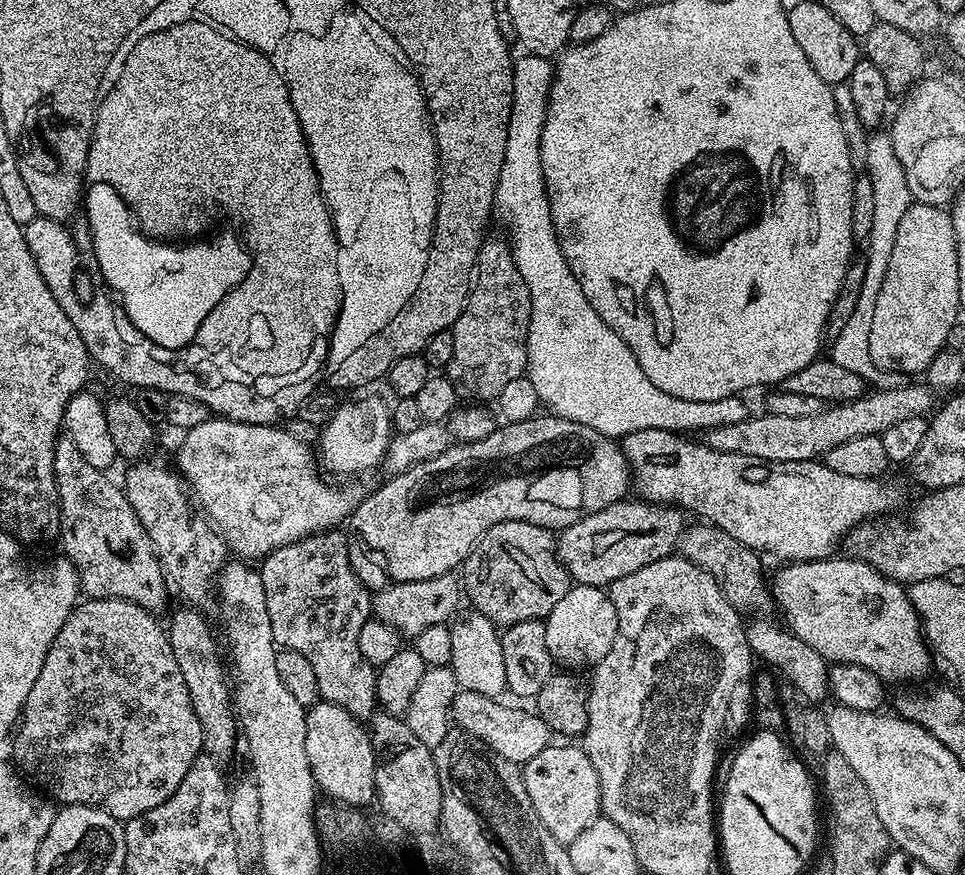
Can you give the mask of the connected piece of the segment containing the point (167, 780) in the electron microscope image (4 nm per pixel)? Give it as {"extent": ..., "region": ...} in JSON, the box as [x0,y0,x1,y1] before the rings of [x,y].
{"extent":[11,599,204,822],"region":[[[85,599],[77,603],[66,618],[62,630],[58,630],[46,654],[46,662],[42,662],[42,670],[38,670],[38,678],[34,678],[34,686],[30,686],[30,694],[26,698],[18,727],[14,732],[14,739],[11,741],[12,752],[16,755],[15,767],[29,781],[37,780],[49,792],[47,795],[53,801],[60,800],[61,805],[89,804],[92,808],[102,808],[105,812],[109,812],[115,820],[127,822],[138,814],[146,814],[146,810],[154,810],[154,806],[166,802],[166,798],[170,798],[170,794],[178,790],[182,778],[186,778],[197,756],[201,755],[204,748],[202,726],[194,714],[194,706],[190,702],[190,694],[186,690],[182,670],[178,670],[178,661],[174,658],[174,650],[168,641],[165,625],[161,621],[159,624],[152,616],[155,615],[149,609],[132,604],[129,600]]]}

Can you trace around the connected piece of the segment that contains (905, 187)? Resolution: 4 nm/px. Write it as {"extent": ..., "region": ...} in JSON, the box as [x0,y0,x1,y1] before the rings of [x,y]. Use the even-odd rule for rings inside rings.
{"extent":[864,130,913,281],"region":[[[878,130],[868,139],[868,164],[865,173],[873,183],[874,191],[874,226],[866,241],[869,249],[864,253],[866,260],[865,278],[874,277],[880,281],[886,276],[886,269],[890,264],[890,257],[894,250],[894,241],[897,238],[898,224],[906,214],[913,199],[909,194],[909,182],[902,170],[902,164],[894,152],[893,140],[889,133]]]}

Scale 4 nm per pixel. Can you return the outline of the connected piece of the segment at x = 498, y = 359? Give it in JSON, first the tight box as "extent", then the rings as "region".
{"extent":[446,239,530,402],"region":[[[485,239],[476,255],[476,270],[468,301],[450,331],[454,338],[454,358],[446,375],[480,402],[495,401],[506,386],[525,375],[528,366],[528,327],[530,326],[530,290],[518,270],[507,239]]]}

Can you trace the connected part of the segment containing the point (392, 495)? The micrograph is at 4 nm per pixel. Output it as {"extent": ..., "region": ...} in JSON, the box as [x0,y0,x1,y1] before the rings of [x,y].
{"extent":[350,414,630,582],"region":[[[536,414],[529,420],[516,423],[505,423],[497,427],[496,431],[481,441],[472,443],[453,443],[438,458],[430,458],[426,462],[416,465],[405,472],[397,472],[381,488],[376,488],[364,501],[353,507],[350,517],[350,536],[360,536],[360,540],[368,540],[372,548],[380,548],[384,556],[388,556],[388,568],[392,568],[392,576],[400,576],[402,582],[418,582],[426,578],[438,578],[455,573],[463,565],[466,557],[472,552],[474,545],[490,530],[490,526],[498,526],[498,522],[507,520],[521,520],[537,524],[549,530],[563,530],[578,522],[583,516],[594,514],[598,510],[606,510],[606,506],[619,504],[630,492],[630,469],[628,459],[624,456],[624,449],[611,436],[603,436],[598,430],[590,426],[582,426],[578,422],[570,422],[555,414]]]}

